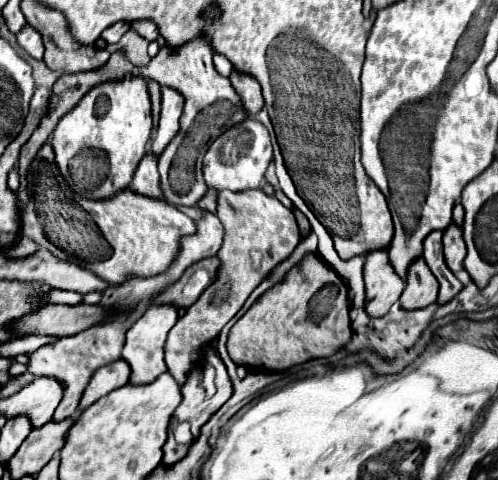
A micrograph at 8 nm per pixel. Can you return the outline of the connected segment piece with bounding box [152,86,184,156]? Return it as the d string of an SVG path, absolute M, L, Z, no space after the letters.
M162 88L162 114L160 114L160 130L152 142L152 152L160 156L164 146L176 136L178 132L178 120L182 116L184 108L184 96L174 88Z

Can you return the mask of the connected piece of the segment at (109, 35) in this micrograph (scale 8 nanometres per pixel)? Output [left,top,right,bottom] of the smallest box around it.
[101,22,131,44]

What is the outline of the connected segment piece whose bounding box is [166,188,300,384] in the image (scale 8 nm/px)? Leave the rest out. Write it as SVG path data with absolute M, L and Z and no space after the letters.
M260 188L244 192L222 190L218 194L216 214L224 226L224 244L218 252L220 266L216 280L174 324L166 340L166 366L178 384L184 382L184 374L190 364L200 358L200 348L220 334L224 324L244 306L250 292L278 262L288 258L300 242L300 230L292 210L286 208L276 196L268 196Z

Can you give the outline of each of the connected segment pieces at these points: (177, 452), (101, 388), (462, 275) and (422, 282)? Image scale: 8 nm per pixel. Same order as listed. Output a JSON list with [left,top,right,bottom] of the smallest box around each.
[[162,426,188,464],[80,360,130,410],[444,222,468,282],[400,258,438,310]]

